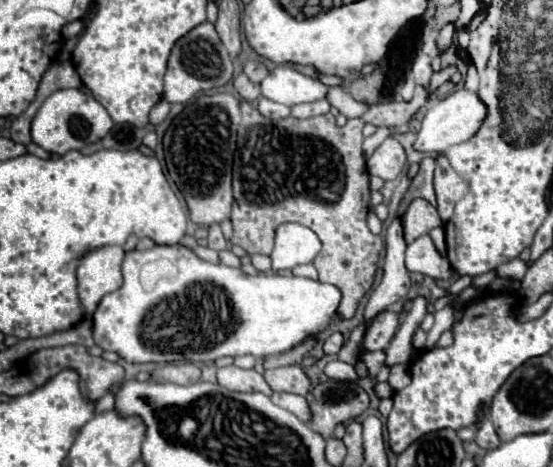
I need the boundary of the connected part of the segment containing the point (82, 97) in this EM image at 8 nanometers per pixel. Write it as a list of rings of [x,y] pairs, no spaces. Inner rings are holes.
[[[60,89],[42,103],[32,119],[32,141],[48,153],[64,155],[66,151],[80,151],[82,147],[96,143],[112,129],[112,125],[110,115],[92,95],[84,93],[82,89]]]

